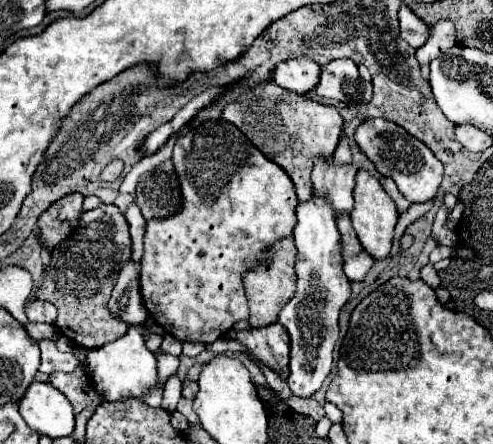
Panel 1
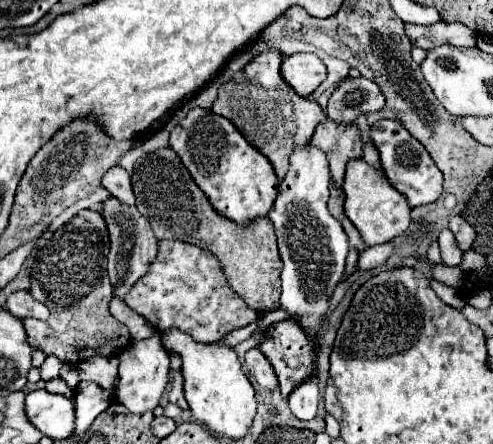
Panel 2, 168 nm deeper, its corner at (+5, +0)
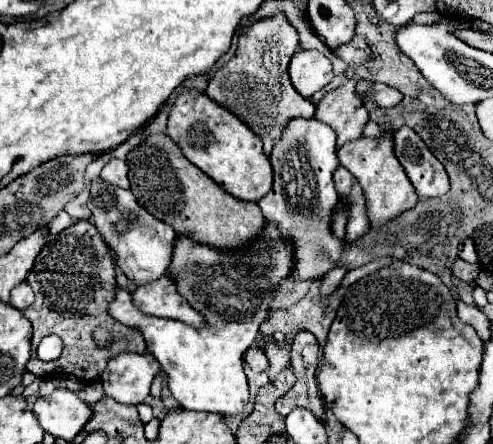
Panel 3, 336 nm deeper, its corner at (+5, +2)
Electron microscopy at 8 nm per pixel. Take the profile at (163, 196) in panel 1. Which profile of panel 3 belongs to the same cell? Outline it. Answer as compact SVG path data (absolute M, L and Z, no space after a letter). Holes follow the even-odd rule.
M151 134L135 146L127 154L127 166L135 198L149 214L169 222L177 234L227 250L251 242L263 230L265 218L257 202L239 200L227 194L215 180L205 178L205 174L197 170L165 134Z

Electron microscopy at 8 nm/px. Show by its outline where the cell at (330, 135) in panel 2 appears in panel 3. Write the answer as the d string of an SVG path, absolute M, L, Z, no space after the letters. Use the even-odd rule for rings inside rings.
M357 78L349 80L341 88L331 90L317 104L315 118L333 126L337 132L337 146L343 146L349 140L357 140L369 120L367 108L363 106L363 100L359 98L355 86Z

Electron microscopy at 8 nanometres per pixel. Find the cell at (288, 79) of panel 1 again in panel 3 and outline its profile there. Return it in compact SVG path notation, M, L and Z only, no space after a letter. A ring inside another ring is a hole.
M299 50L293 54L289 64L289 76L293 88L305 96L311 98L317 90L325 88L333 78L333 68L327 56L315 50Z

